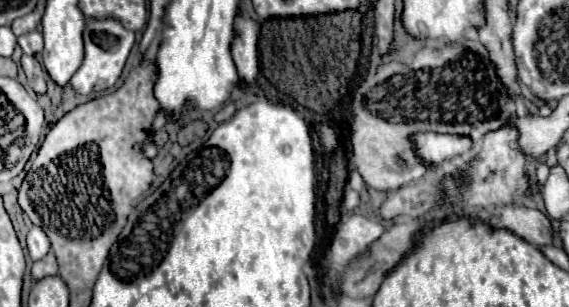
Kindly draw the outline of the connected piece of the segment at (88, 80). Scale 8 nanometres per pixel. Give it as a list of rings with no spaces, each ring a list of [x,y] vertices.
[[[91,17],[85,23],[83,39],[85,39],[85,59],[83,59],[81,67],[75,71],[75,75],[71,77],[69,85],[81,95],[111,89],[117,83],[117,79],[121,77],[121,71],[125,67],[129,51],[135,43],[135,33],[125,29],[121,25],[121,21],[117,21],[113,17],[103,17],[103,19]]]

